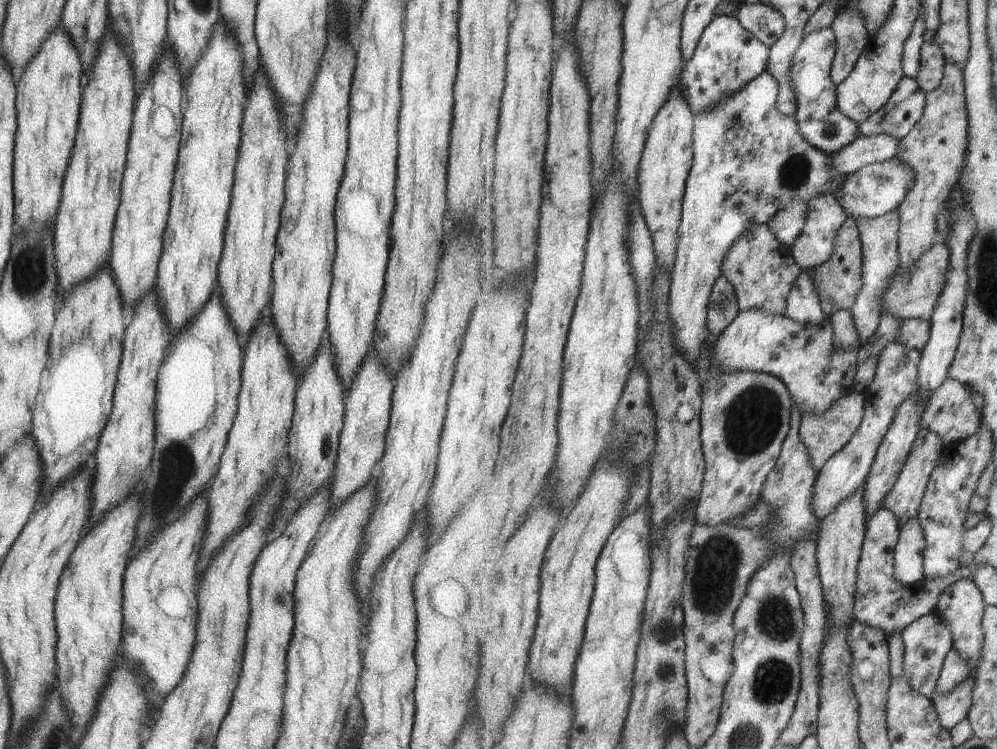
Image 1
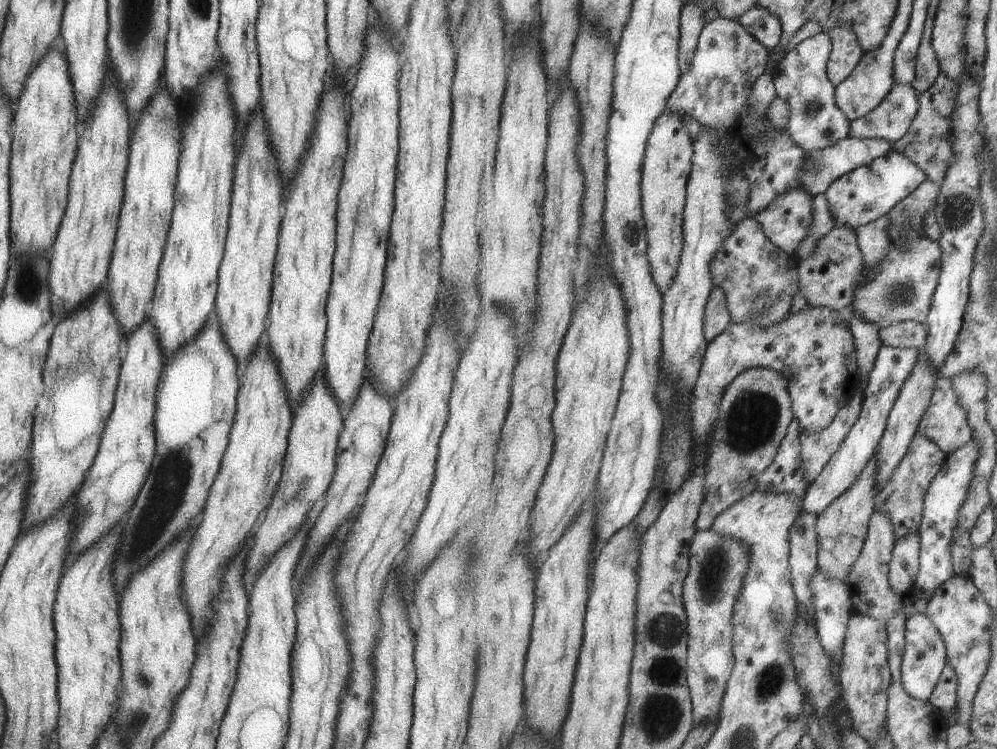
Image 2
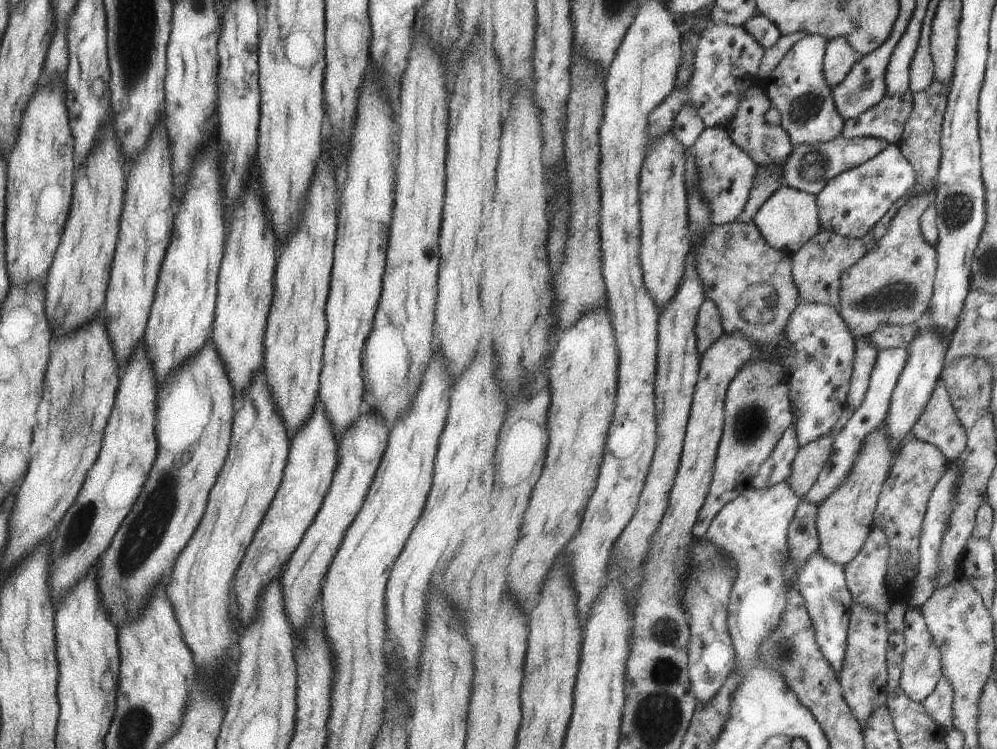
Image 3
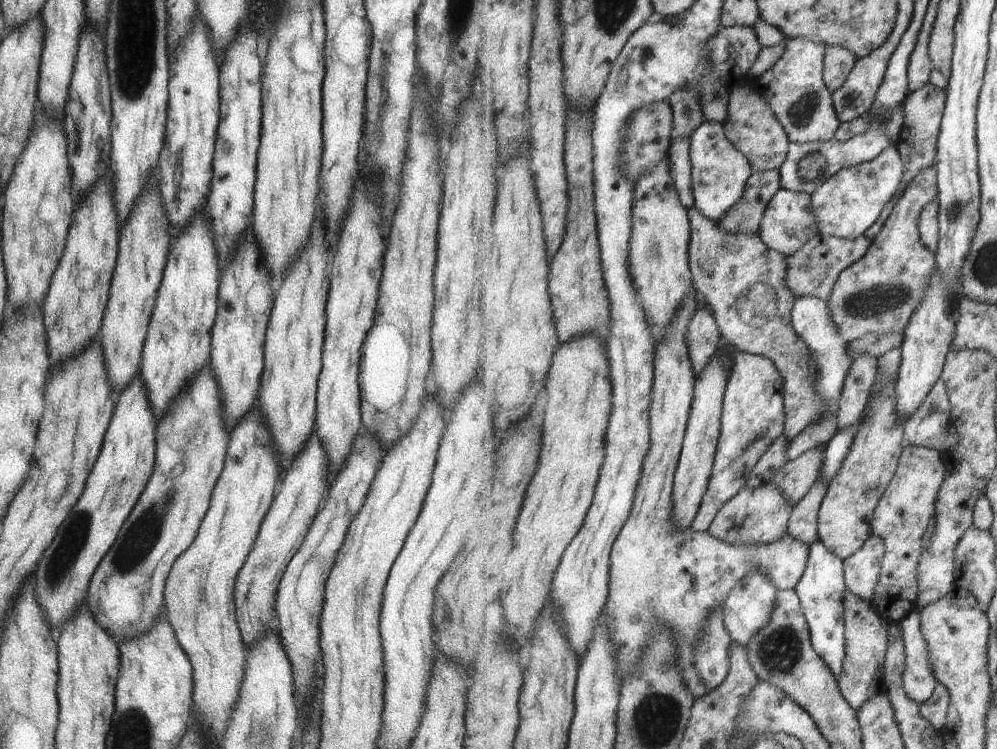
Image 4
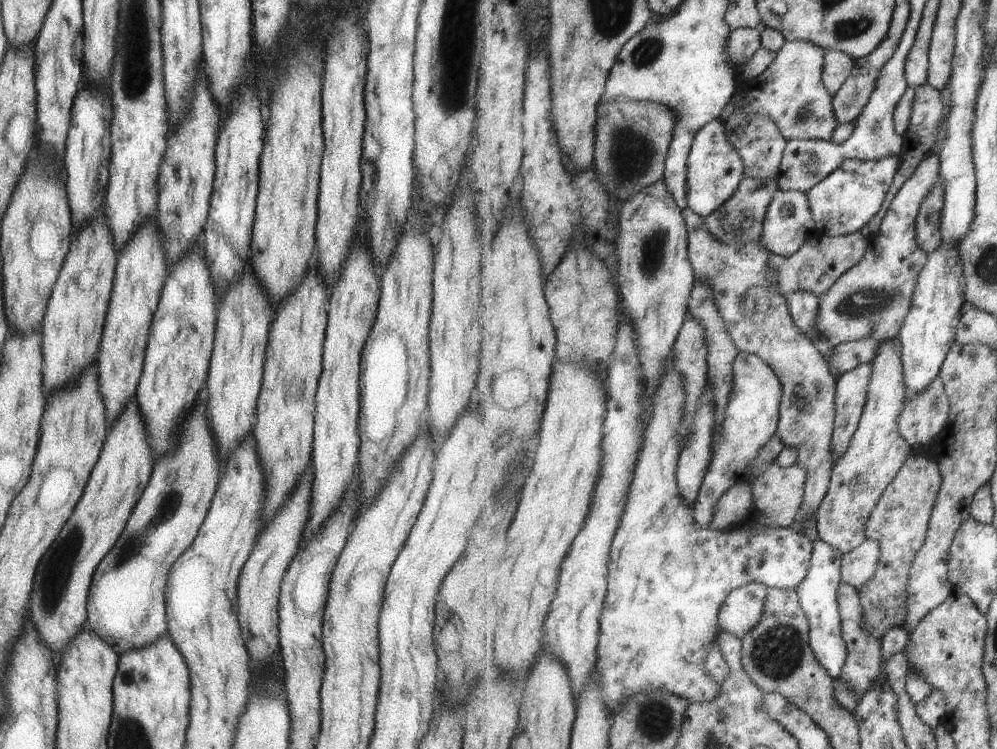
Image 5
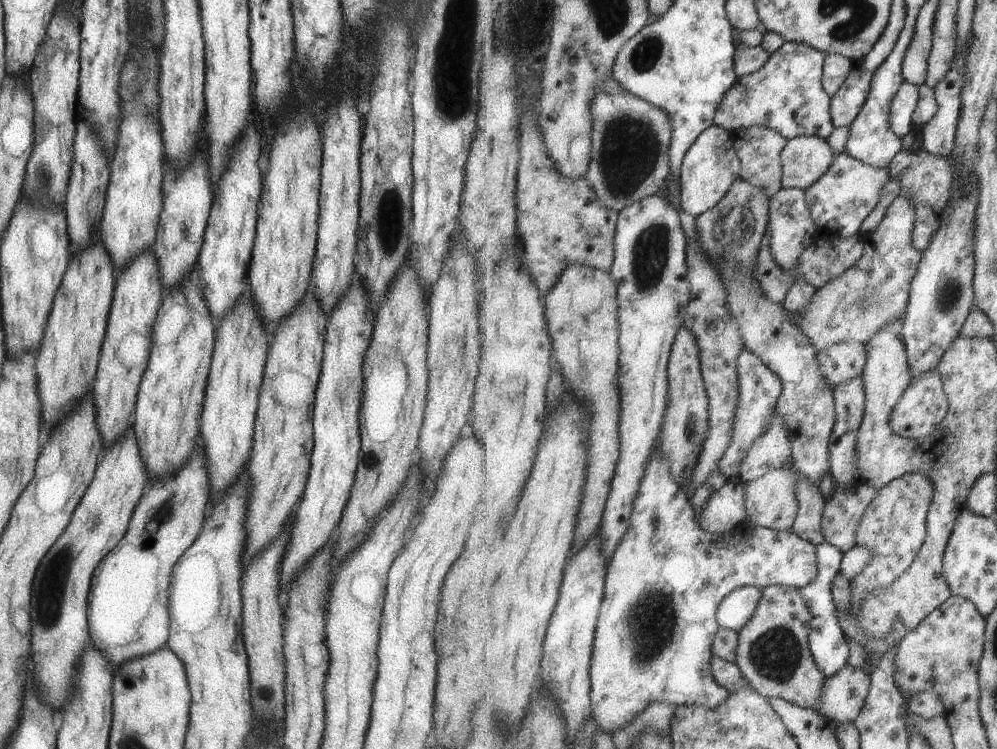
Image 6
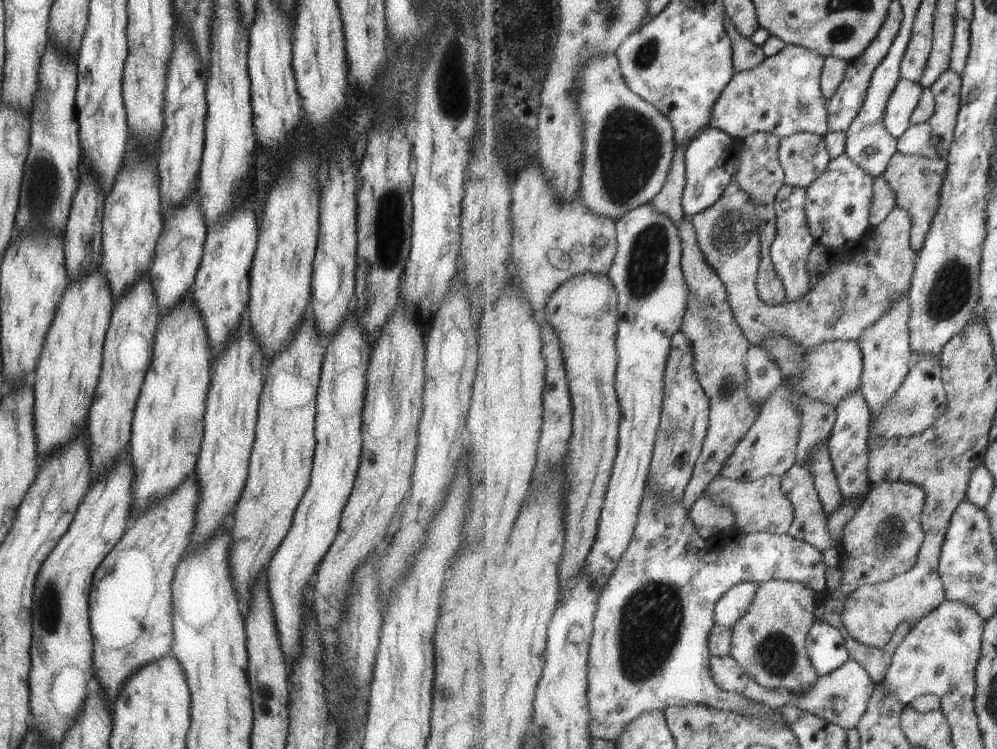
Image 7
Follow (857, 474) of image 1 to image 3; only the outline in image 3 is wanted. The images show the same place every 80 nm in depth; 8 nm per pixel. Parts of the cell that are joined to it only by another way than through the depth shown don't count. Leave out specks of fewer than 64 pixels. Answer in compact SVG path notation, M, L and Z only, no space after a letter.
M899 347L880 351L864 403L852 414L850 421L836 434L829 460L823 467L820 478L805 498L809 499L809 502L814 502L818 508L822 502L829 498L829 495L833 494L833 491L836 491L837 487L844 483L853 463L856 463L857 455L864 447L866 436L877 430L881 425L885 425L889 409L892 406L895 387L898 385L901 373L905 370L908 360L909 353L906 348Z

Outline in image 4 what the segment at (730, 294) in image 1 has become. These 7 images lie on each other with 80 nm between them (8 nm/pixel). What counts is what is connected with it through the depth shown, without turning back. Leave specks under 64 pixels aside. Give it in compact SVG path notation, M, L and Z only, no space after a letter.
M705 304L703 309L695 312L687 332L688 355L697 379L718 352L721 338L716 315Z

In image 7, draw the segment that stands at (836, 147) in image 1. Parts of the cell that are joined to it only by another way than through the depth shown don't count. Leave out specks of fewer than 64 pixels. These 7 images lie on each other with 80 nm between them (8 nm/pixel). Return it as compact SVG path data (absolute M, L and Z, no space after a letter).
M787 45L779 54L767 57L757 68L736 73L714 104L709 126L728 132L737 141L755 134L770 132L780 139L795 133L829 134L828 101L822 91L821 79L825 57L802 46Z

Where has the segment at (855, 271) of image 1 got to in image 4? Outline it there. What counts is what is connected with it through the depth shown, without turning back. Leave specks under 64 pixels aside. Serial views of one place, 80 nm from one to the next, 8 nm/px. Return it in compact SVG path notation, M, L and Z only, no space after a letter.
M823 234L815 235L800 248L799 252L786 257L788 288L796 297L817 297L828 302L840 274L861 260L867 254L871 243L872 240L865 235L859 235L856 240Z

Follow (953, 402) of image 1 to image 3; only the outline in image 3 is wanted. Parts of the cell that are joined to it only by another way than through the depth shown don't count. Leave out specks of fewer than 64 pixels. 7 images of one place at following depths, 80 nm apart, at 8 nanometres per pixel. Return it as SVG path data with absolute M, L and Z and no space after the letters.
M945 379L937 383L928 407L912 432L915 439L940 448L949 462L959 460L966 449L968 436L957 416Z

